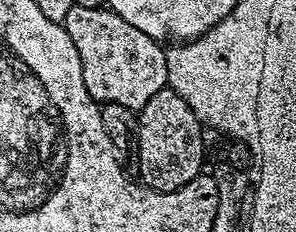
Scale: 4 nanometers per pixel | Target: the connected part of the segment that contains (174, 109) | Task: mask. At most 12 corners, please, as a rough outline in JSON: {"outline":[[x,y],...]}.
{"outline":[[165,88],[137,111],[138,181],[173,192],[204,169],[199,117]]}

